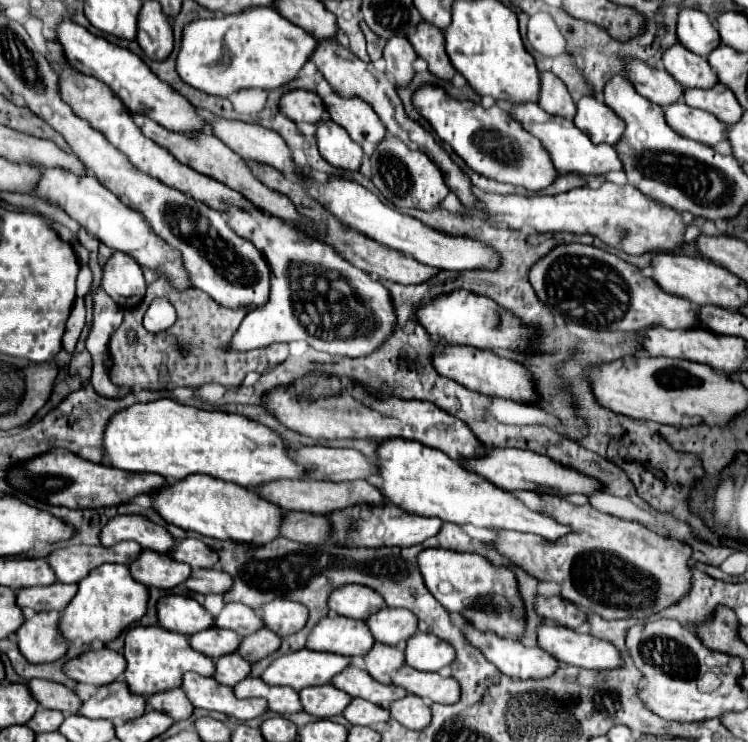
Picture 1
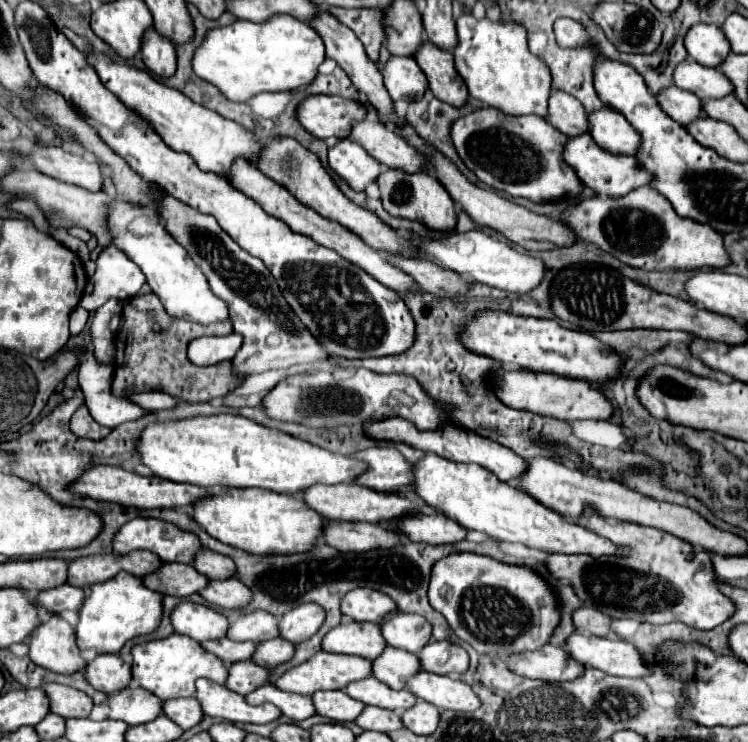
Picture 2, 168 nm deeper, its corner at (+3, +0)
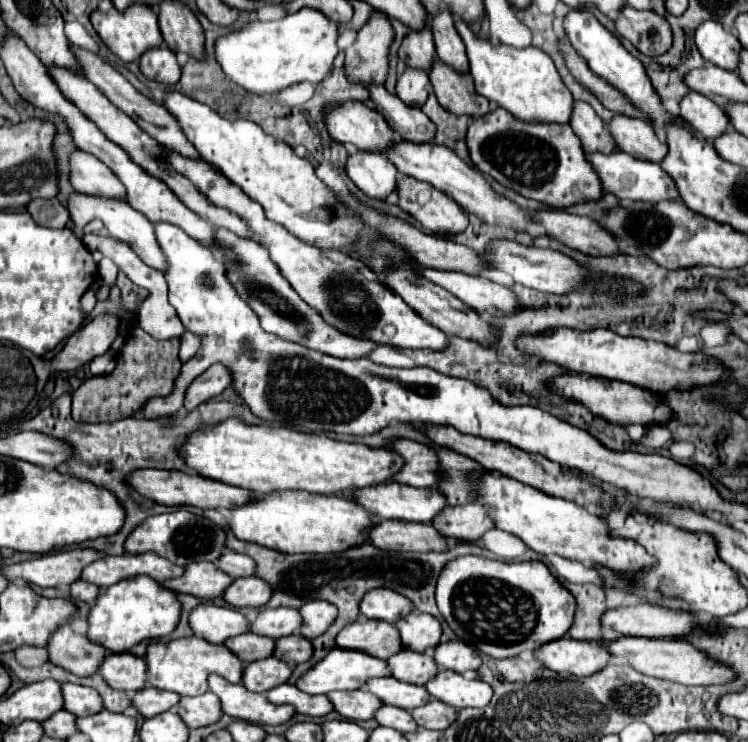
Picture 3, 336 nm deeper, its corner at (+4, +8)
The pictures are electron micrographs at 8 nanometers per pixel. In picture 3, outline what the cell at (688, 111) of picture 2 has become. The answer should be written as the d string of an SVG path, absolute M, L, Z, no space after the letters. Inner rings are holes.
M689 91L679 103L679 117L695 129L695 133L707 141L719 137L723 131L731 129L725 111L711 99L697 91Z

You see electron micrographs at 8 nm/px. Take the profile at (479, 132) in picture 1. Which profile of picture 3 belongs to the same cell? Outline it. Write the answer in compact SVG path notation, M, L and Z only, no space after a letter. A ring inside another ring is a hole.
M497 107L487 115L471 119L467 129L467 149L473 165L481 173L491 175L503 187L547 203L553 209L599 199L603 195L599 177L587 159L583 159L579 137L569 125L521 121L503 107Z

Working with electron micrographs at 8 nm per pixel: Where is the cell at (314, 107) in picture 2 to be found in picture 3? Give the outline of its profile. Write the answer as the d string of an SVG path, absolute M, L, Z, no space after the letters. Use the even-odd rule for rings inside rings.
M361 101L333 103L323 109L325 127L339 143L353 143L365 151L383 151L385 143L399 139L387 127L387 121Z

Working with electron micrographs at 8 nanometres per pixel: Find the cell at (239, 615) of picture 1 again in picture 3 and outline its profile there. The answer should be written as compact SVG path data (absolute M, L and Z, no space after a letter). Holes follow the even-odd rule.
M263 607L257 619L249 625L251 633L259 633L271 639L291 635L297 629L299 629L299 611L289 607L277 607L277 609Z

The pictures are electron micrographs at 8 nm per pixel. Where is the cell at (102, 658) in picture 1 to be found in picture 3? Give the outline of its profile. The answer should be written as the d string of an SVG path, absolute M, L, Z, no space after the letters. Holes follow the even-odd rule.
M107 653L99 665L99 673L107 685L121 691L139 691L147 679L147 665L131 653Z

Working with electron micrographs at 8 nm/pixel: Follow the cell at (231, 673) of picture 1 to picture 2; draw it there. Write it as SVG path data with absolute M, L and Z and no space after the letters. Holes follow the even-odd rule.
M240 661L230 667L226 687L240 695L248 695L256 687L262 687L264 683L268 683L268 677L270 677L270 671L266 667L260 667L252 661Z

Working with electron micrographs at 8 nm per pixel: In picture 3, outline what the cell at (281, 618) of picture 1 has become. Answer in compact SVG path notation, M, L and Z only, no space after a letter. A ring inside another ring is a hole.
M307 601L301 609L299 609L303 623L299 633L307 639L315 639L319 633L323 633L337 615L337 607L327 603L327 601Z

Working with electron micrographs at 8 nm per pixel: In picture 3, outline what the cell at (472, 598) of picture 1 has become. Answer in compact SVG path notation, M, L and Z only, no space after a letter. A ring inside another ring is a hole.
M463 555L447 563L441 569L435 589L435 599L441 615L453 633L475 645L477 651L491 655L495 659L513 657L521 651L533 651L551 639L559 639L567 635L571 627L571 617L575 611L573 595L557 583L557 579L549 573L545 563L541 561L521 561L521 563L505 563L497 559L487 559L479 555Z

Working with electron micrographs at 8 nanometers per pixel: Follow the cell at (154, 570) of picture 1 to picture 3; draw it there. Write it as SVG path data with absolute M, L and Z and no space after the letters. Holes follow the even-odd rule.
M201 561L201 563L189 563L181 577L167 579L161 585L175 593L191 593L195 597L213 599L223 595L225 587L231 585L231 577L219 571L215 563Z

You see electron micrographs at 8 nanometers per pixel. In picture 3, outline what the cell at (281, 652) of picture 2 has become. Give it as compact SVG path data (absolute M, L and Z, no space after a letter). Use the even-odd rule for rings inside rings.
M293 633L287 637L275 639L275 651L273 657L281 659L287 665L297 665L303 661L309 661L313 655L313 645L309 639L303 639L303 635Z

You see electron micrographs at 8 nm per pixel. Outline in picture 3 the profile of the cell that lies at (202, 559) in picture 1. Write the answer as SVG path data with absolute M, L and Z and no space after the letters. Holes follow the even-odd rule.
M235 551L221 553L221 557L215 561L215 565L223 573L227 573L231 579L251 577L253 571L255 571L255 563L247 555L241 555L241 553L235 553Z

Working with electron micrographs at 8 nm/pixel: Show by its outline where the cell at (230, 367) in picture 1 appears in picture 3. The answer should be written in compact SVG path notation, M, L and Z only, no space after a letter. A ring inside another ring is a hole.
M135 317L115 371L109 375L89 377L77 391L73 391L73 419L79 423L111 423L139 413L149 397L169 395L175 389L175 379L183 367L177 355L179 343L179 337L171 337L167 341L153 339L139 327L139 319Z

